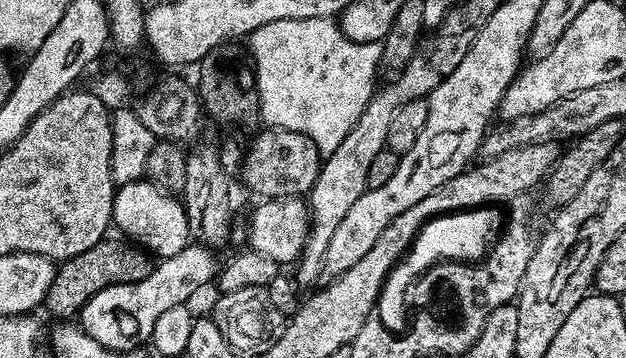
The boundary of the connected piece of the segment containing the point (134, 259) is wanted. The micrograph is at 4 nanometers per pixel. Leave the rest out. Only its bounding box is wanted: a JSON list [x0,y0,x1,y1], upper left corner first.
[44,237,155,320]

